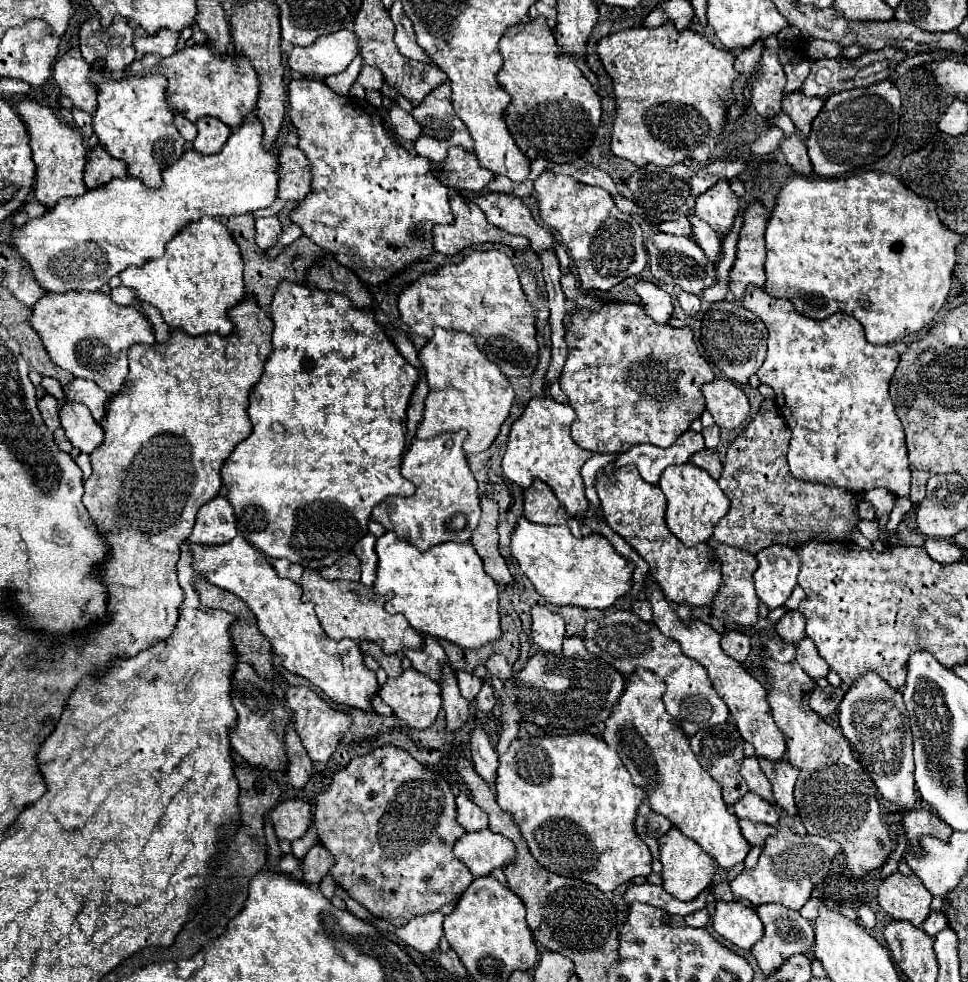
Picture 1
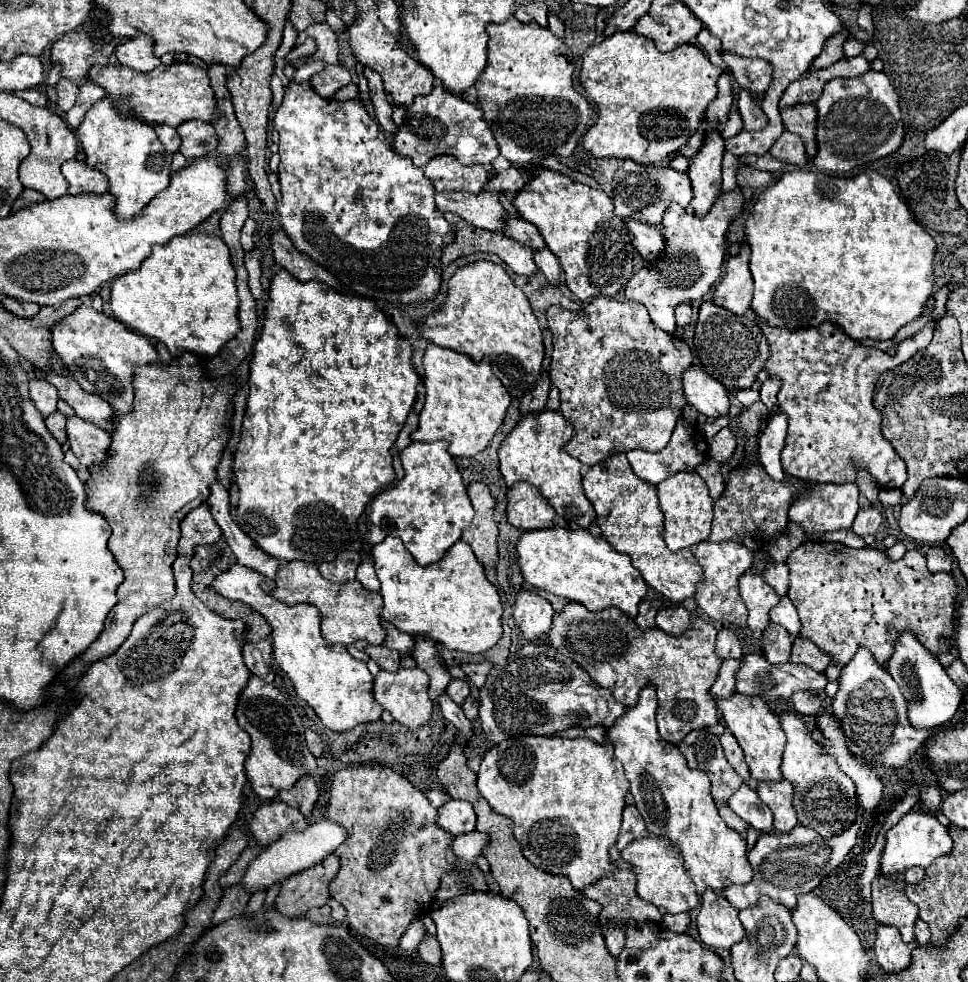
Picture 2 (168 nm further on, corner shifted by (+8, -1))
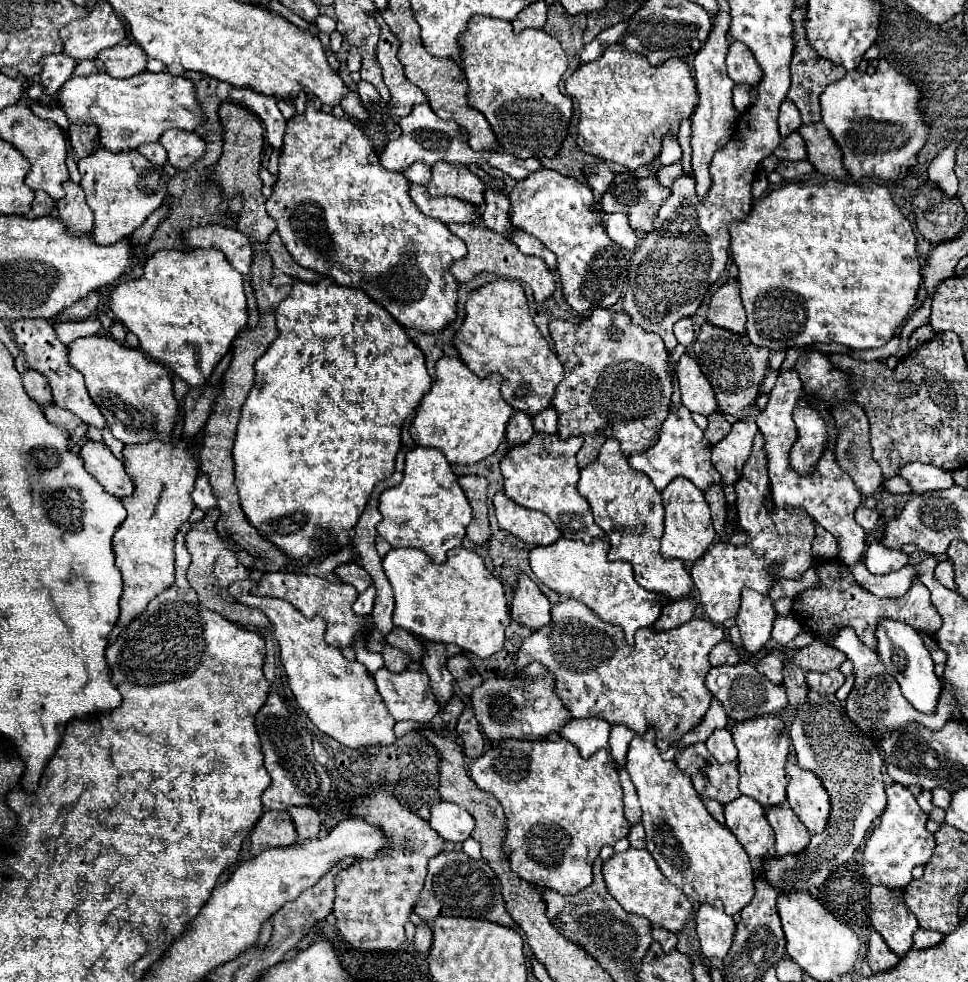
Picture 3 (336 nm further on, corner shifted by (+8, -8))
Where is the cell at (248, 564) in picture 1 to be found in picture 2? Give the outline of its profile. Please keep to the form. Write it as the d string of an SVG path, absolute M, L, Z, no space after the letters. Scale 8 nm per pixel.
M236 562L214 580L212 588L230 600L240 600L252 610L260 612L262 618L272 626L272 648L276 664L288 674L296 694L316 710L326 728L346 732L358 724L380 720L384 708L372 696L372 676L366 664L354 660L342 644L328 644L322 638L318 608L312 604L282 604L270 592L266 592L262 584L268 584L268 580L260 572Z

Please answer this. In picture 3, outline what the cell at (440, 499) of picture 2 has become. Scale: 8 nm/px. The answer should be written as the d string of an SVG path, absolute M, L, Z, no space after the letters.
M418 445L406 453L402 483L386 489L380 495L380 513L382 521L376 529L394 549L422 549L434 563L444 563L448 549L462 545L466 527L472 521L472 507L446 457L438 453L438 449Z

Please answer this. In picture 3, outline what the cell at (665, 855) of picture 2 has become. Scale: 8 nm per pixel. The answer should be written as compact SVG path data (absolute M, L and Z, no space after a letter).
M630 847L624 853L614 853L608 861L604 861L602 873L604 873L608 891L622 905L622 909L628 913L646 917L652 925L658 925L662 929L676 933L688 923L688 919L694 913L694 907L688 901L688 897L676 885L666 881L666 877L658 871L656 861L652 859L652 855L646 849Z

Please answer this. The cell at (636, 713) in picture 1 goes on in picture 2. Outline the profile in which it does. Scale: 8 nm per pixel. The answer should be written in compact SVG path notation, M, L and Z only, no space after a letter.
M648 682L640 690L636 706L628 708L626 714L622 714L622 718L618 718L618 722L614 722L614 726L610 726L606 730L606 738L614 746L614 758L620 760L624 766L626 778L630 782L630 792L636 800L636 808L642 814L648 830L654 836L666 836L676 846L680 846L686 868L688 868L698 890L712 888L716 892L722 892L730 884L750 882L752 868L746 860L746 840L738 832L728 828L724 824L724 820L718 816L714 800L710 796L708 776L702 770L690 770L686 764L686 758L682 758L682 752L674 744L666 742L666 746L664 746L662 736L658 734L658 726L656 726L654 716L656 716L656 688L652 682Z

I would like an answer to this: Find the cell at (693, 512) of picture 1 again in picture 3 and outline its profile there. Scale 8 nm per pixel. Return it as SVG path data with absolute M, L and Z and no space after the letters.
M676 477L664 491L662 491L662 501L666 509L666 521L664 521L664 535L662 535L662 547L660 555L664 559L682 559L682 561L698 561L706 549L710 549L716 533L712 527L712 517L708 503L704 501L704 493L696 489L692 481L686 477Z

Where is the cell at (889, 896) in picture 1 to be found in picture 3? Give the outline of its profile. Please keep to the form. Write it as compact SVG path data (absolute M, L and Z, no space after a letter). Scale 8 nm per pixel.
M882 885L870 889L870 923L898 957L904 957L912 949L912 935L918 923L914 913L904 905L902 889L890 891Z

